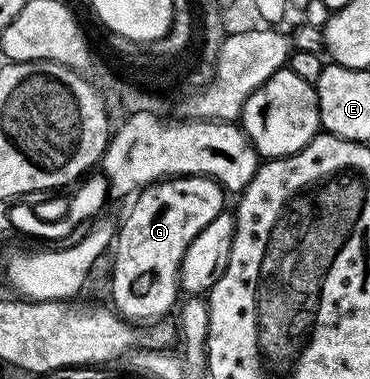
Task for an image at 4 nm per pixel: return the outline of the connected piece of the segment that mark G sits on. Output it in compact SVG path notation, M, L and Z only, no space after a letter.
M169 177L140 189L134 194L135 202L127 213L123 225L118 226L113 242L115 262L111 265L111 301L116 313L124 319L135 323L150 323L168 316L167 313L176 308L180 300L181 286L179 268L183 262L185 251L219 213L224 212L223 197L225 190L222 185L209 177Z

